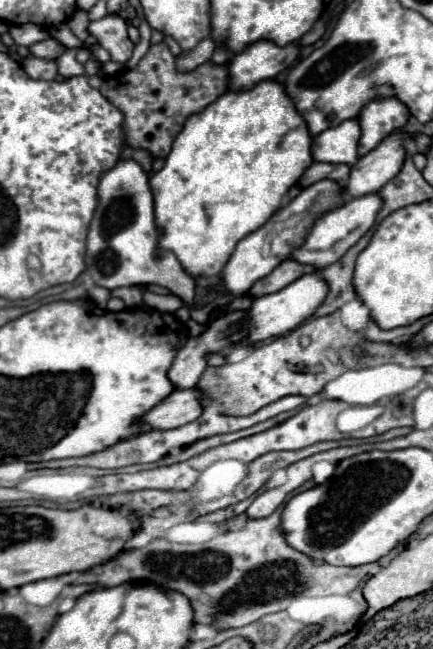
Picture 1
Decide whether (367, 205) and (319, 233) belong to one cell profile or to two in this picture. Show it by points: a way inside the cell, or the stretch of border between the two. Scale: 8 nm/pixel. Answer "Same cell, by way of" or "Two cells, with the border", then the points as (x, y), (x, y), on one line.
Same cell, by way of (330, 232)

